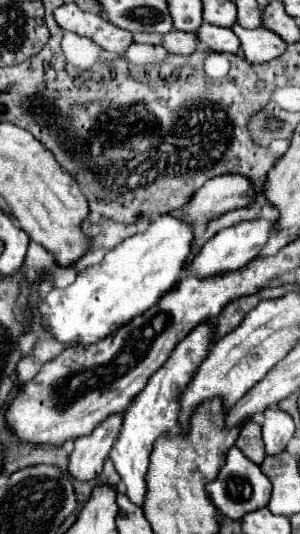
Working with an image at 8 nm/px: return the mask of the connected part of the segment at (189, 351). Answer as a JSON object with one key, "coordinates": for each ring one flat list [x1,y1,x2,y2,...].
{"coordinates":[[206,322,198,324,172,352,170,360,154,374,150,376,146,388,132,400,132,404,124,412,124,422,120,428,120,436,112,446,110,458,122,478,124,492,130,498,132,504,144,504,146,500,146,472,150,464,150,454,158,438,162,436,178,436,180,424,178,424,178,394,186,388,192,374,200,366,200,362,206,358,210,344,212,344,212,332,214,328]]}

